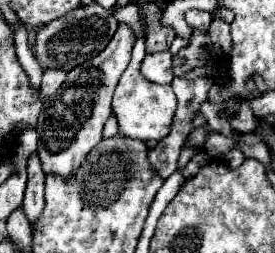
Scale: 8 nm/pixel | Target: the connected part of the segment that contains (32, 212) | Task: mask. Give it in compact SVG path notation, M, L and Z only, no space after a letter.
M31 155L27 171L29 171L29 181L27 181L25 199L23 199L23 211L29 223L35 225L39 219L39 213L43 211L43 199L45 199L45 173L41 169L37 155Z

